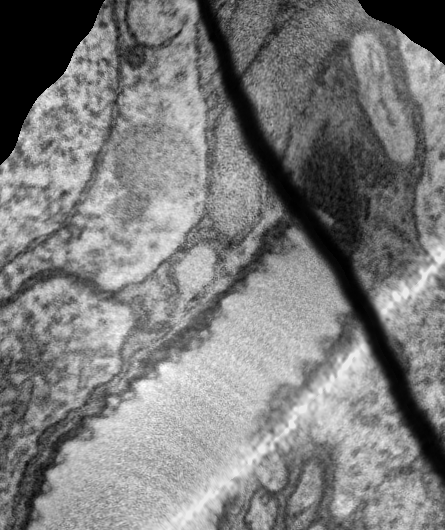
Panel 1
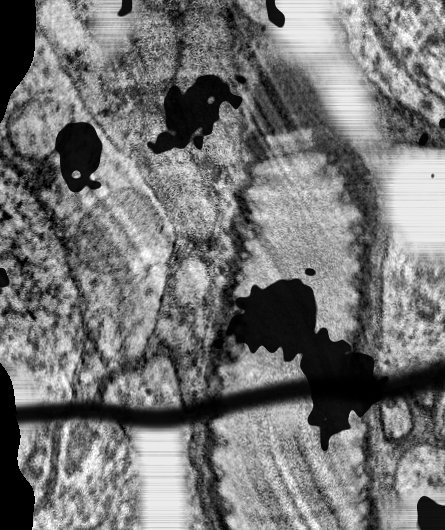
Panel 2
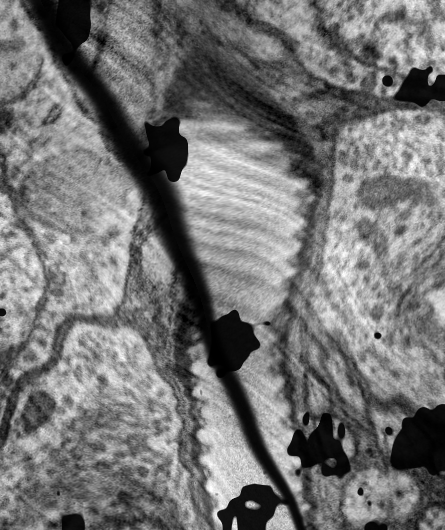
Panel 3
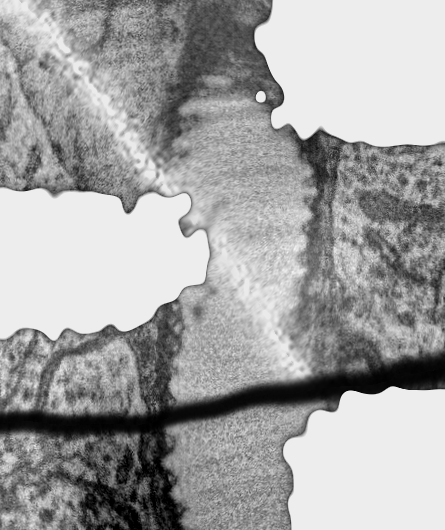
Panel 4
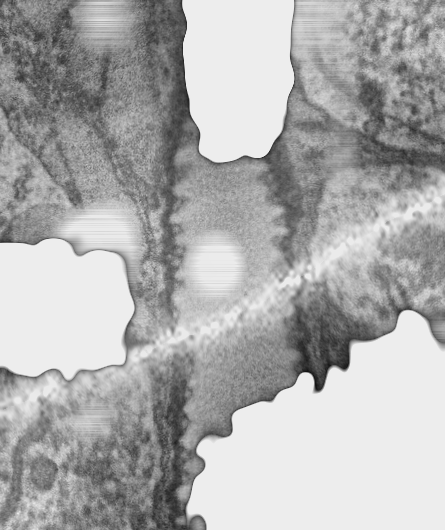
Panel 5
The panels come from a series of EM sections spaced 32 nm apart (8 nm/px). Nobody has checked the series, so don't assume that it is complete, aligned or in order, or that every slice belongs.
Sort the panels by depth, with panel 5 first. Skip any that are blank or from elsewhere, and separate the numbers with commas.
5, 4, 3, 2, 1

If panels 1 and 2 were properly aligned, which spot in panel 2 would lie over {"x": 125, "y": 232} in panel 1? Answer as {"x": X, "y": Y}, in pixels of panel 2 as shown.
{"x": 124, "y": 302}

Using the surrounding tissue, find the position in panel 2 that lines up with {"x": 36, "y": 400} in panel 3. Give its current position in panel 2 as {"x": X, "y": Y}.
{"x": 76, "y": 433}

